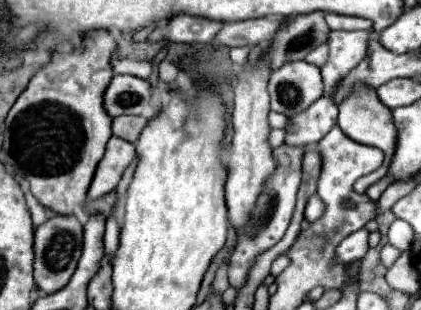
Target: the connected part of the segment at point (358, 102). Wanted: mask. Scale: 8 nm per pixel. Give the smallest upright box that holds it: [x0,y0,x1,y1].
[337,83,397,193]

